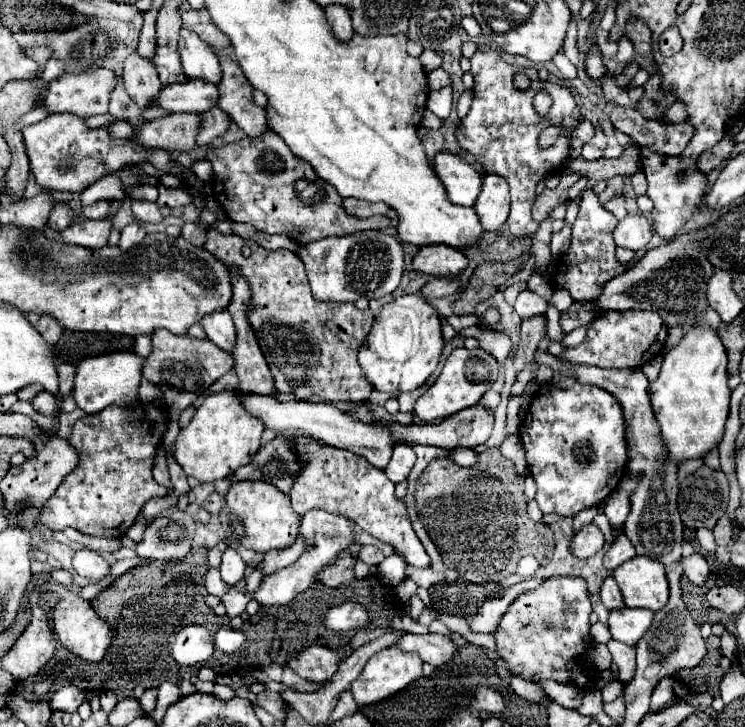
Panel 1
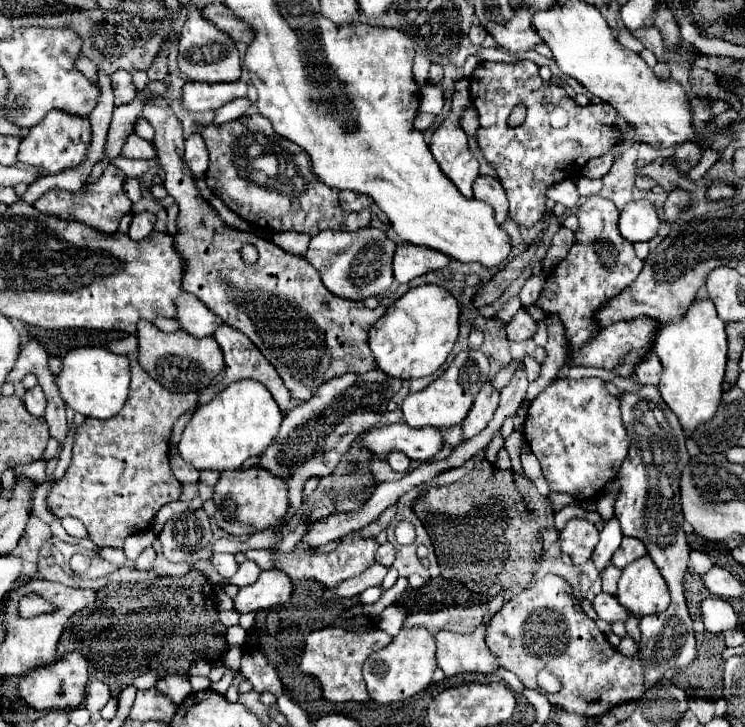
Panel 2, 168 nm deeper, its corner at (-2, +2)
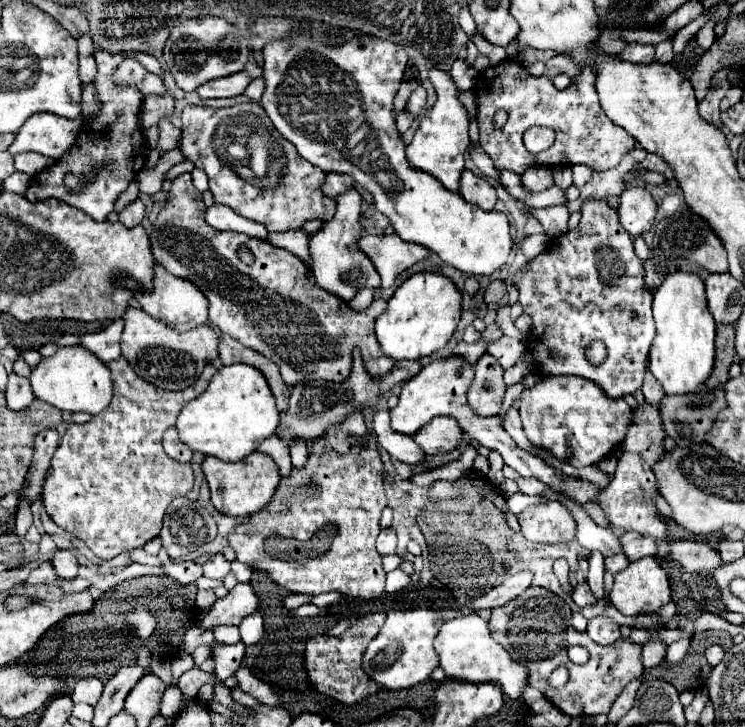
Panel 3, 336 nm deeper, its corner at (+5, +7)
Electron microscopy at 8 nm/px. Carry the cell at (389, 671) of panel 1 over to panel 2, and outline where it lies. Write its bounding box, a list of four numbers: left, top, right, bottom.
[363,626,437,704]

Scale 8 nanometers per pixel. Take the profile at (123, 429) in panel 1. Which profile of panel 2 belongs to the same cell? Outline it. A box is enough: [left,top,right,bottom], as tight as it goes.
[47,360,199,548]

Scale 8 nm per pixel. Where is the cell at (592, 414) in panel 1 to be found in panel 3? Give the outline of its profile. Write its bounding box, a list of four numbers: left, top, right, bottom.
[520,375,630,467]

